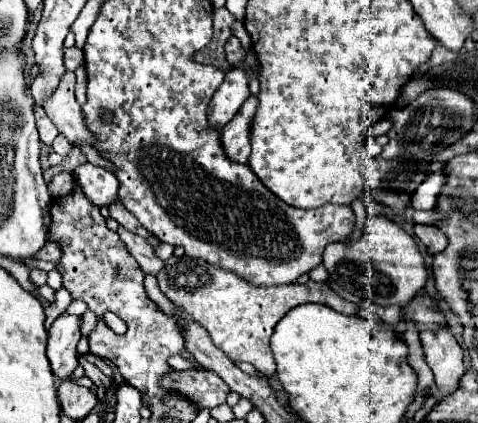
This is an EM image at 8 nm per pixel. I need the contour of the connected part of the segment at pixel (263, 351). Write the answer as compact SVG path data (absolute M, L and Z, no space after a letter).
M172 255L170 259L166 259L156 277L160 291L186 315L196 319L228 359L252 363L266 377L272 377L276 373L276 363L270 351L272 329L292 307L302 303L324 303L344 315L356 315L358 311L356 303L342 299L326 283L308 281L306 285L290 283L278 287L254 287L230 271L224 271L200 259L190 259L188 255Z

